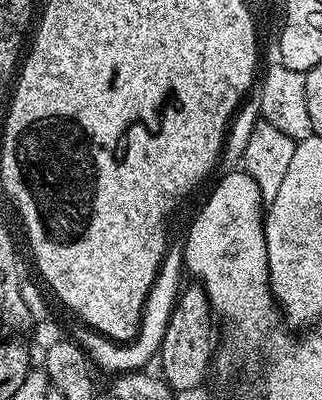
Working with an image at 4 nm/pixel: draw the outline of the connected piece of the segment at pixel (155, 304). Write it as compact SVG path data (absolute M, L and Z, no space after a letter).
M172 242L168 246L166 255L163 256L163 263L159 267L157 277L151 286L151 292L147 294L147 303L143 306L143 321L139 324L139 333L134 339L130 340L119 351L119 359L107 359L107 346L109 340L107 336L98 333L87 333L84 339L81 339L83 350L89 353L90 362L96 368L98 366L103 371L111 371L110 373L122 373L125 371L137 371L146 368L147 362L156 358L158 349L162 344L162 338L165 337L166 326L169 325L170 315L173 313L176 299L181 292L181 282L179 278L185 275L183 265L183 244L182 242Z

